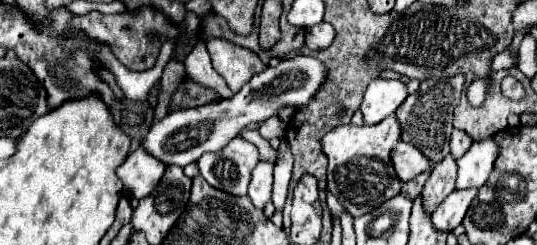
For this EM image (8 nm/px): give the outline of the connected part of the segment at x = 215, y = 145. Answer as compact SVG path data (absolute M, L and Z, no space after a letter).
M296 56L290 60L282 60L278 66L268 66L260 74L252 76L252 80L238 94L234 94L232 100L220 100L216 104L166 114L162 120L150 126L146 136L140 140L140 146L156 160L184 168L186 164L196 162L202 154L218 152L220 148L224 148L224 144L238 136L240 130L248 124L264 122L276 116L284 106L308 104L308 98L312 98L314 92L320 88L324 76L324 64L316 58Z

